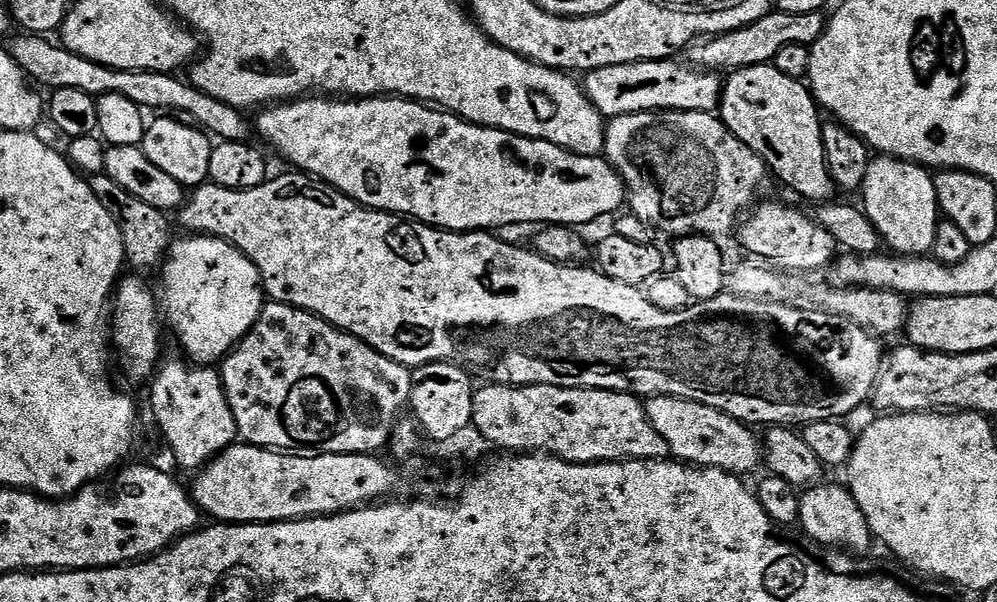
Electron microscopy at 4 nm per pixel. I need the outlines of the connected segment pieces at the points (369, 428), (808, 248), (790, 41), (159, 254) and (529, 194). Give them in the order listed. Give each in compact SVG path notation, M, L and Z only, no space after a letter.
M275 302L265 303L256 325L224 357L219 373L220 377L224 379L224 393L230 402L230 410L234 410L234 422L240 431L239 439L243 443L253 444L259 448L271 448L278 452L293 454L299 453L301 450L307 450L312 454L329 452L330 454L354 454L355 456L379 453L379 448L387 440L389 443L393 439L396 425L401 419L400 411L403 408L405 411L409 407L408 399L412 389L412 373L405 364L399 364L386 358L381 352L370 347L366 341L360 340L348 332L343 332L341 328L335 328L333 324L328 324L312 312L303 312L301 308L291 308L288 304Z
M762 204L738 228L740 244L752 255L749 257L760 262L773 260L777 269L789 270L794 274L812 274L808 272L816 272L823 264L831 265L837 259L838 245L815 219L803 216L794 208L783 208L780 204Z
M774 10L766 14L766 18L758 18L758 22L750 22L750 26L742 26L742 30L734 30L725 36L705 38L687 48L682 53L682 60L687 67L717 74L731 74L739 68L753 68L759 64L771 64L778 50L786 46L811 46L824 33L826 16L824 12L814 14L786 14Z
M101 174L91 177L90 183L94 190L94 198L98 198L98 202L102 202L106 210L110 210L110 218L118 222L127 263L131 267L133 264L137 268L133 269L140 274L145 274L144 272L150 271L151 268L159 269L165 263L168 250L174 243L174 235L172 236L166 213L142 202L142 198L134 198L134 194L122 190L122 186L118 186L118 182L114 182L114 178L109 176Z
M316 94L311 98L297 98L291 102L280 102L263 109L260 117L255 117L254 128L266 143L277 148L299 170L329 188L344 193L357 204L374 208L378 212L395 212L404 218L419 220L421 224L431 224L433 228L442 228L445 232L478 232L481 230L500 230L511 224L536 224L535 226L581 226L591 220L600 220L619 213L626 204L624 179L613 170L603 155L580 156L576 152L567 152L556 144L545 140L531 140L529 136L515 136L512 132L503 132L500 128L485 128L482 124L471 124L461 116L454 116L436 106L429 106L419 100L407 98L325 98Z

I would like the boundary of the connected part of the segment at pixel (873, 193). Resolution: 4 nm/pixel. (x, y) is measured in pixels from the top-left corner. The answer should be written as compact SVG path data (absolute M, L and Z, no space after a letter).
M891 157L873 159L866 170L863 196L864 215L895 255L923 256L931 253L938 223L938 205L936 182L927 167Z

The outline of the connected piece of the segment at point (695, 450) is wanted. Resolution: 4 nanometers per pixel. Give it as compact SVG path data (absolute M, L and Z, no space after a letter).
M653 396L645 403L644 409L654 430L666 438L668 451L677 461L697 468L717 468L741 478L747 477L747 472L754 471L756 467L761 467L761 443L758 436L752 433L755 431L743 420L727 416L722 410L714 410L714 406L681 396Z

